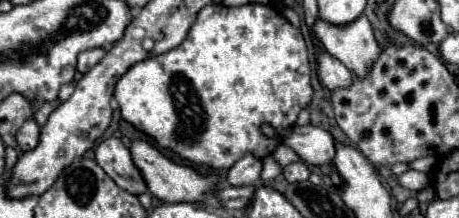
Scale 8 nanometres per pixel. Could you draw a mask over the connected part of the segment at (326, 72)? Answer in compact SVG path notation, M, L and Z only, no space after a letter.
M320 52L318 54L318 78L328 90L334 90L334 88L348 86L352 72L332 54Z

